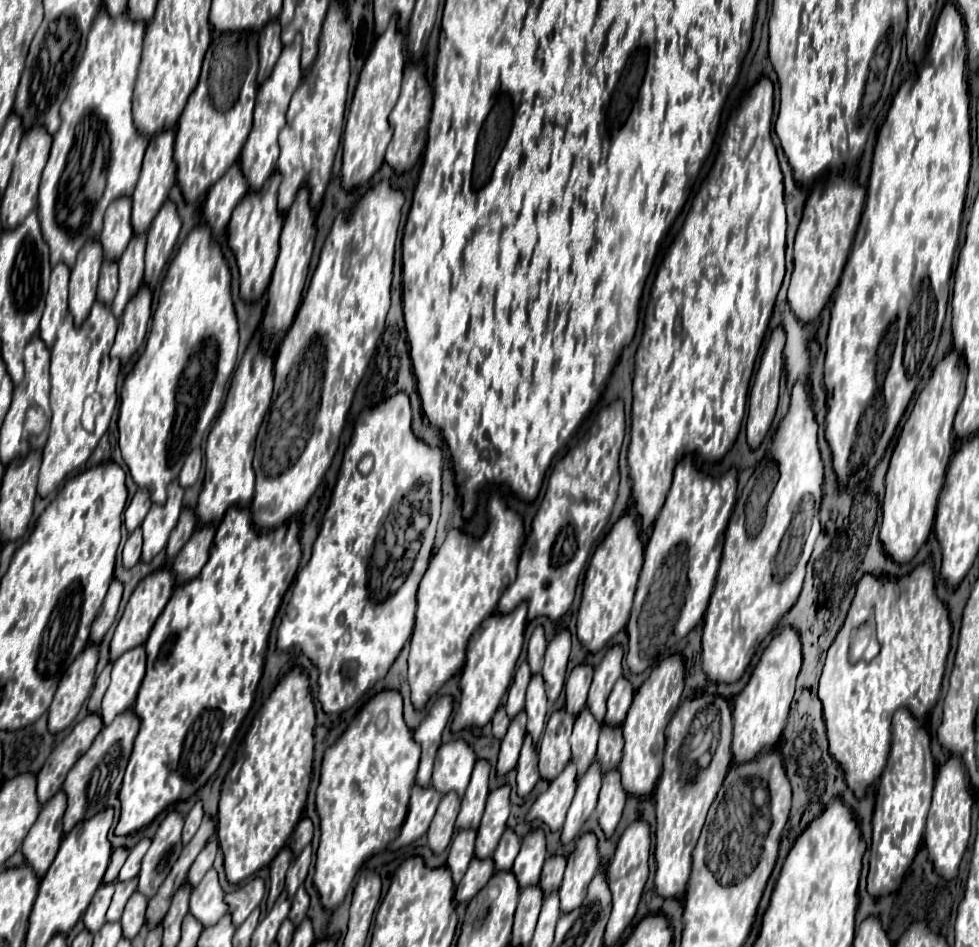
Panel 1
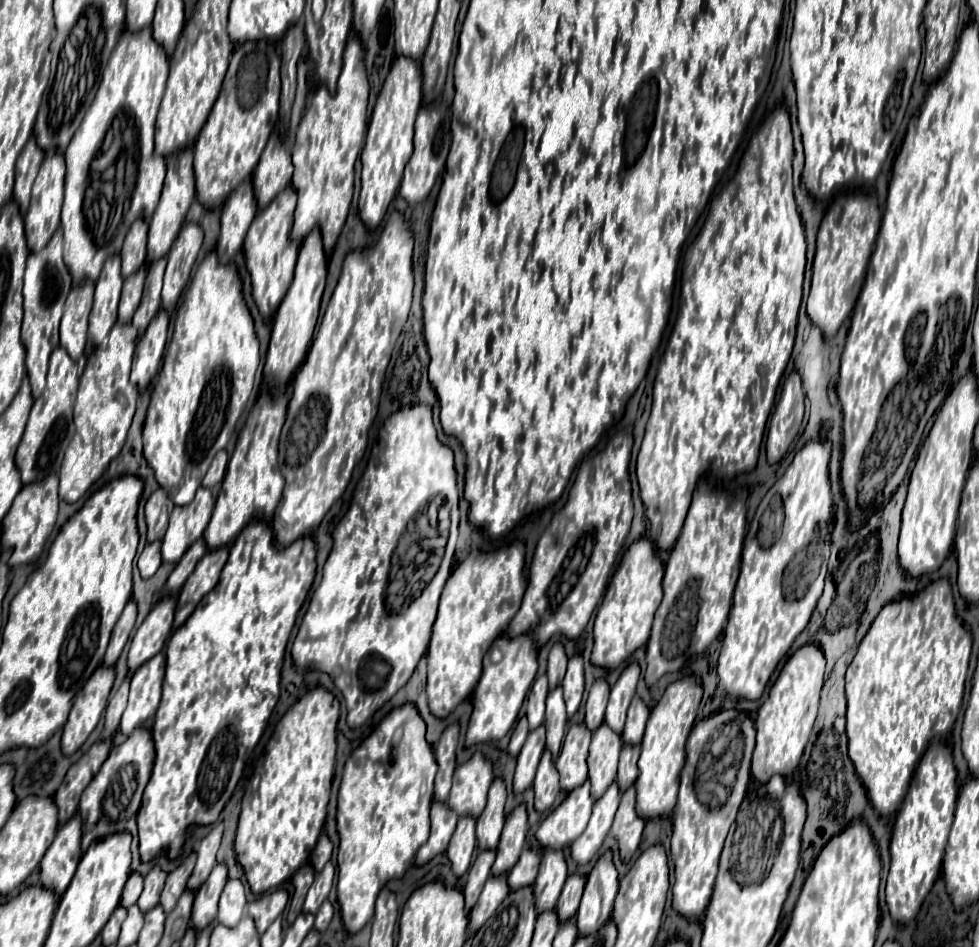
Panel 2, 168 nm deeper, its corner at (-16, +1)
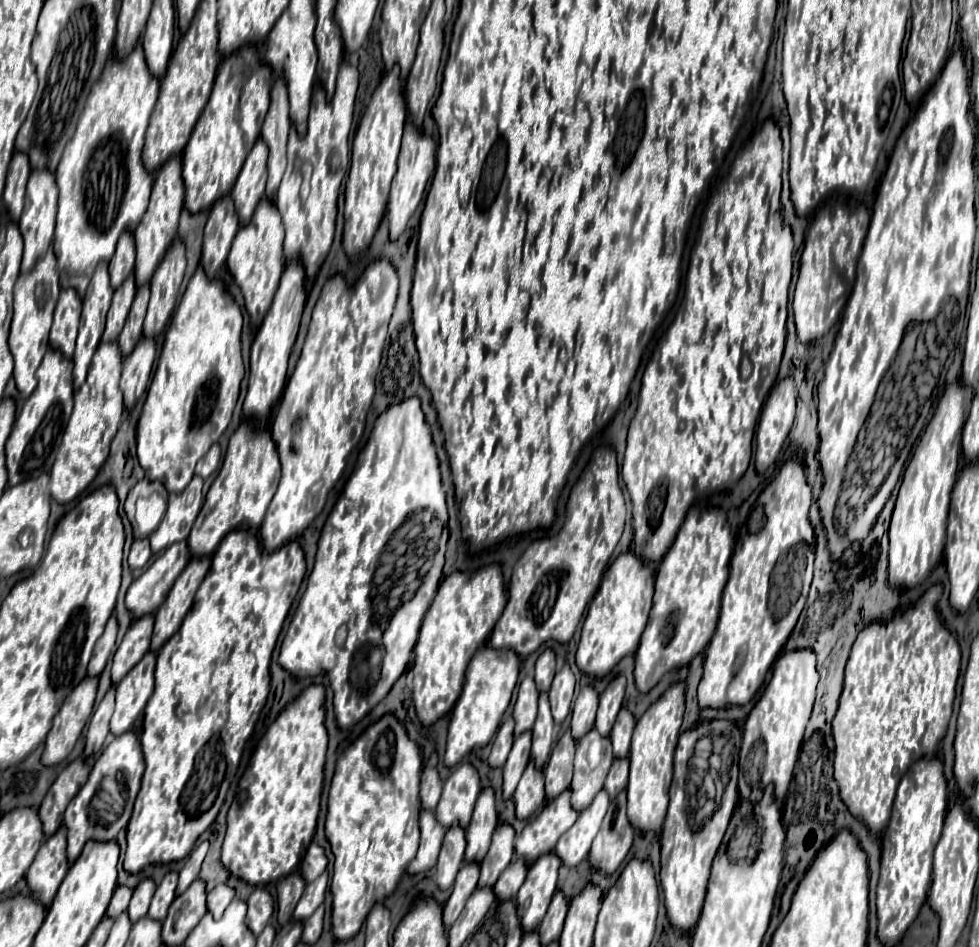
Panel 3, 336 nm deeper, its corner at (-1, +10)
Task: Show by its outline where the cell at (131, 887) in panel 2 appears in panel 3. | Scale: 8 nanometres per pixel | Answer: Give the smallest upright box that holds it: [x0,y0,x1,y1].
[107,886,133,918]

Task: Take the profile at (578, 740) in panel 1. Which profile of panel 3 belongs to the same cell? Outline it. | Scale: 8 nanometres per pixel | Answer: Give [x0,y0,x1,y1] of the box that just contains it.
[571,728,613,810]

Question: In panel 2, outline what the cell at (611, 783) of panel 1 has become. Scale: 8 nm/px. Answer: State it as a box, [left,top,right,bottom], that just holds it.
[610,787,644,863]

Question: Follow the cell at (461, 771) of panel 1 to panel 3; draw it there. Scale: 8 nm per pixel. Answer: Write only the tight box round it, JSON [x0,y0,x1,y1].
[435,762,481,828]

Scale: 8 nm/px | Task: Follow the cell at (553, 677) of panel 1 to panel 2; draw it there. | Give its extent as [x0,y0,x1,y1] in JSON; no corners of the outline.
[562,653,584,717]

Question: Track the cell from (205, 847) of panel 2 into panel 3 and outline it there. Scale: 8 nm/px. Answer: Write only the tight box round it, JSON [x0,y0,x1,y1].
[175,842,209,896]

